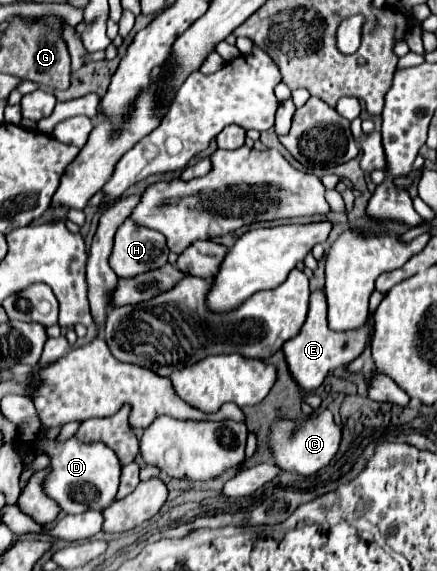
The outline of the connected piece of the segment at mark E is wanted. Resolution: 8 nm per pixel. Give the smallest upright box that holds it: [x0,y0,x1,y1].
[282,291,368,393]

